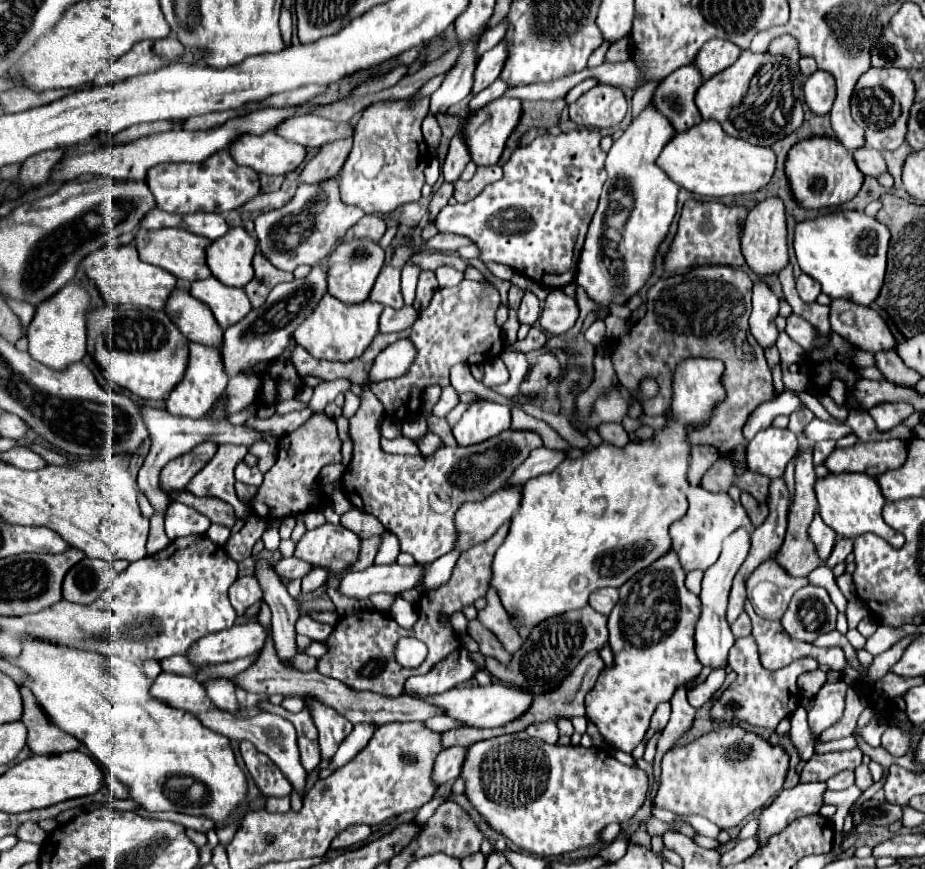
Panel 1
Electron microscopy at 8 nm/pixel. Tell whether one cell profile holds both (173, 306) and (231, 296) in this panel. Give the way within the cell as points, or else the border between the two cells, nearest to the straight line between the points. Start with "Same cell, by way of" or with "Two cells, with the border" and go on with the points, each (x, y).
Two cells, with the border (189, 291), (195, 299), (199, 299), (199, 301), (209, 306), (216, 322), (224, 330)

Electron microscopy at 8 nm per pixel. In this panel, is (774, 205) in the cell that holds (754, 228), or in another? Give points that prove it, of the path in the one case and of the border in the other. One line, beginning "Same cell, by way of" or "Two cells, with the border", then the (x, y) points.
Same cell, by way of (765, 215)

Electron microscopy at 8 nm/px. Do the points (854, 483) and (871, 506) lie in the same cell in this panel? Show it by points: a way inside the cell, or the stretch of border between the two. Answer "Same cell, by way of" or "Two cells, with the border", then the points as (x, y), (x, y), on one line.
Same cell, by way of (865, 494), (868, 506)

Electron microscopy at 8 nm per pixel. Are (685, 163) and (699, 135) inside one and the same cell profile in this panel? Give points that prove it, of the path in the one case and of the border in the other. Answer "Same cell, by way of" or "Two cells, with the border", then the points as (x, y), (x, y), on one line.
Same cell, by way of (696, 149)

